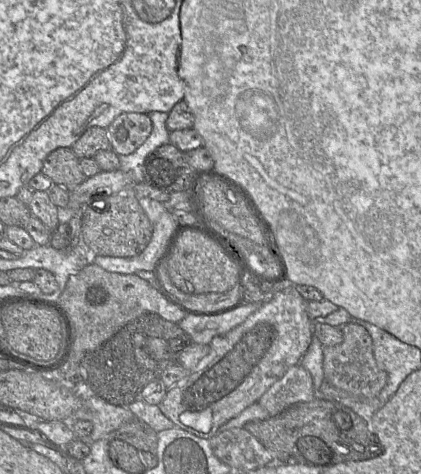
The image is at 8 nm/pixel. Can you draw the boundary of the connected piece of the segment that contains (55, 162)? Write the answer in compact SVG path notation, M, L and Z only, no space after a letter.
M60 147L49 153L44 160L42 172L54 184L68 191L74 190L86 179L80 167L80 159L69 147Z

